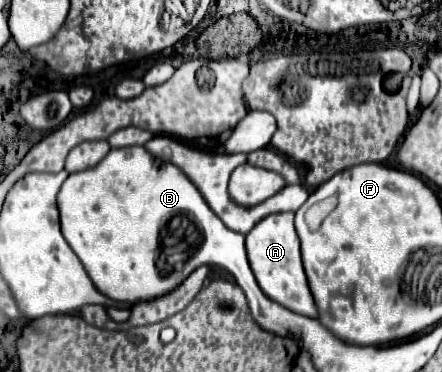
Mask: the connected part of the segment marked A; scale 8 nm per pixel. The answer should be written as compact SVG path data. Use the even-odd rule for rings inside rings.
M275 213L259 221L245 237L247 257L249 257L249 265L255 273L259 287L269 299L277 301L289 311L295 311L307 317L317 317L317 309L315 309L313 297L309 295L307 277L301 265L299 237L297 237L293 219L295 219L295 213Z

